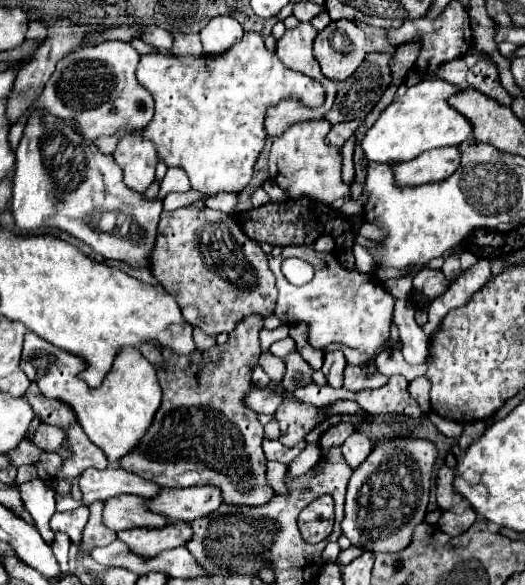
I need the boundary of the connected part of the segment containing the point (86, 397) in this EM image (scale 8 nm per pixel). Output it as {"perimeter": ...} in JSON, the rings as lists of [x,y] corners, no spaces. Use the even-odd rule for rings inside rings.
{"perimeter":[[[31,331],[25,333],[21,357],[21,369],[25,375],[41,387],[43,395],[73,405],[79,425],[87,437],[105,453],[109,465],[117,465],[117,457],[125,457],[125,453],[129,453],[129,449],[133,449],[133,445],[137,445],[137,441],[145,435],[145,429],[153,423],[153,413],[157,413],[161,405],[163,395],[157,381],[157,371],[137,349],[129,347],[123,347],[117,353],[111,371],[97,389],[89,389],[87,383],[77,377],[83,367],[83,361],[75,355],[49,345]]]}

